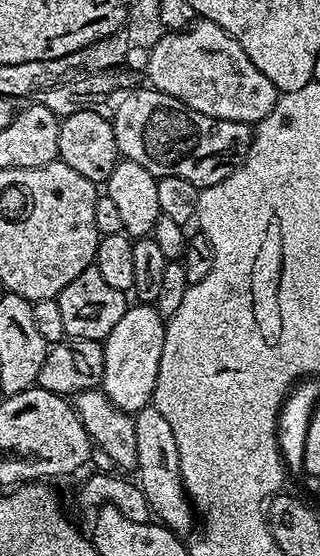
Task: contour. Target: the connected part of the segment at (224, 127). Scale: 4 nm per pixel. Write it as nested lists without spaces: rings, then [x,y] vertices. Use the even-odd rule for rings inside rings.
[[[143,86],[130,92],[111,116],[123,158],[138,161],[157,179],[182,177],[201,189],[218,185],[242,166],[254,134],[249,124],[206,117],[206,113],[198,113],[166,93]]]

